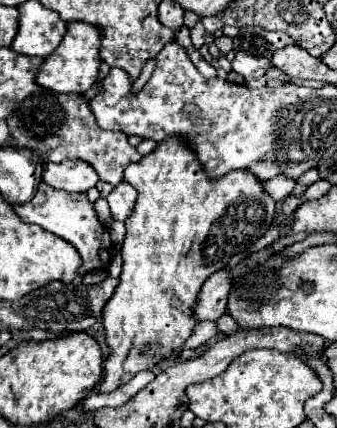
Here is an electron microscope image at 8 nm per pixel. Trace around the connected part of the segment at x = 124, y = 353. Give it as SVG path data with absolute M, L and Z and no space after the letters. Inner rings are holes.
M167 139L141 161L125 169L125 181L137 189L137 201L131 217L125 221L127 235L121 245L123 271L119 285L103 309L103 327L109 355L105 361L105 379L99 393L111 393L131 381L139 371L153 371L161 361L169 359L191 337L199 319L191 315L191 307L199 297L203 281L225 267L229 259L243 251L245 245L257 241L275 219L275 201L265 195L257 177L247 171L231 171L219 179L209 179L179 139Z

